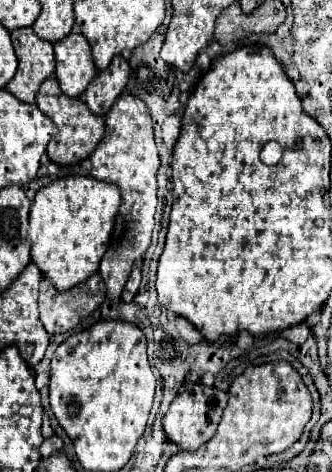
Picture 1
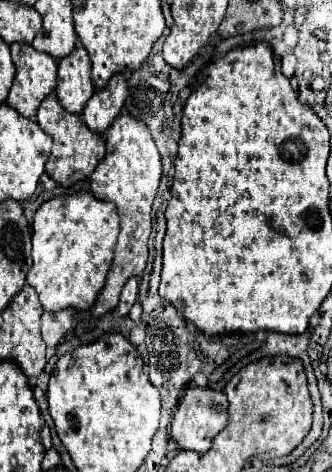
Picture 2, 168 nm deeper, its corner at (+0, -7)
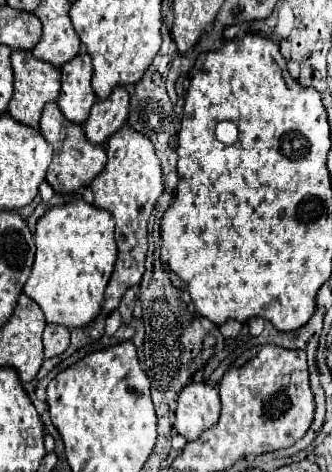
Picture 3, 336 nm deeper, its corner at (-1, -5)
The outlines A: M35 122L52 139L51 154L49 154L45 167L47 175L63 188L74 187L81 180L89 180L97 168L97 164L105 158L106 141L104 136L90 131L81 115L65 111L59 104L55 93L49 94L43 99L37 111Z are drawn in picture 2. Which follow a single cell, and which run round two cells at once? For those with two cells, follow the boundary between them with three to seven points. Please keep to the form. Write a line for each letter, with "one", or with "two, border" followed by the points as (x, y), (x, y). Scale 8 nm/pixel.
A: one

